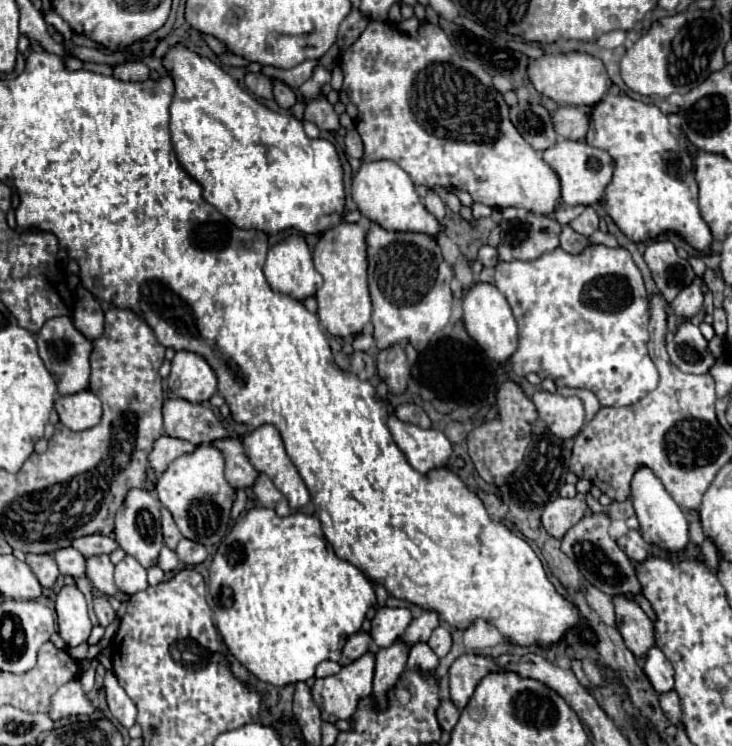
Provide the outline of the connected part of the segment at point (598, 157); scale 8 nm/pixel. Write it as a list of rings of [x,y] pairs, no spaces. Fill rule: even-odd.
[[[562,138],[562,140],[558,140],[556,146],[544,150],[542,158],[560,176],[562,204],[564,206],[576,206],[576,204],[590,206],[590,204],[600,202],[602,196],[604,196],[604,188],[612,180],[614,160],[610,158],[610,154],[600,150],[600,148],[592,148],[592,146],[588,146],[586,142],[580,142],[580,140],[566,140],[566,138]]]

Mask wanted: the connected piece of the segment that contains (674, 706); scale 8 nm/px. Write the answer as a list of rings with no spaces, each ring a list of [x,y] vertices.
[[[674,690],[660,696],[660,708],[664,710],[664,714],[668,716],[668,720],[670,720],[674,726],[682,728],[682,722],[680,722],[680,716],[682,716],[682,710],[680,710],[680,698],[678,698],[678,694],[676,694]]]

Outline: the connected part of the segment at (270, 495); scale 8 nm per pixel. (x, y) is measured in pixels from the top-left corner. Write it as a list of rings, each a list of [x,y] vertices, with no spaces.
[[[262,472],[258,474],[258,478],[256,478],[254,486],[252,486],[252,492],[256,494],[256,498],[260,500],[262,506],[274,508],[280,516],[288,516],[288,514],[294,512],[294,510],[288,506],[284,494],[274,486],[274,482],[272,482],[270,478],[268,478],[266,474],[262,474]]]

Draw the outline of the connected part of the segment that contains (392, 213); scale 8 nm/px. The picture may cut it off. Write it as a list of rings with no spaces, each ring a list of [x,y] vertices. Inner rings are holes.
[[[380,160],[370,164],[362,162],[360,170],[352,180],[352,200],[368,220],[380,224],[384,230],[422,232],[428,236],[436,236],[444,232],[442,222],[424,208],[412,180],[408,178],[408,174],[404,174],[404,170],[400,170],[400,166],[396,166],[396,162],[390,160]]]

